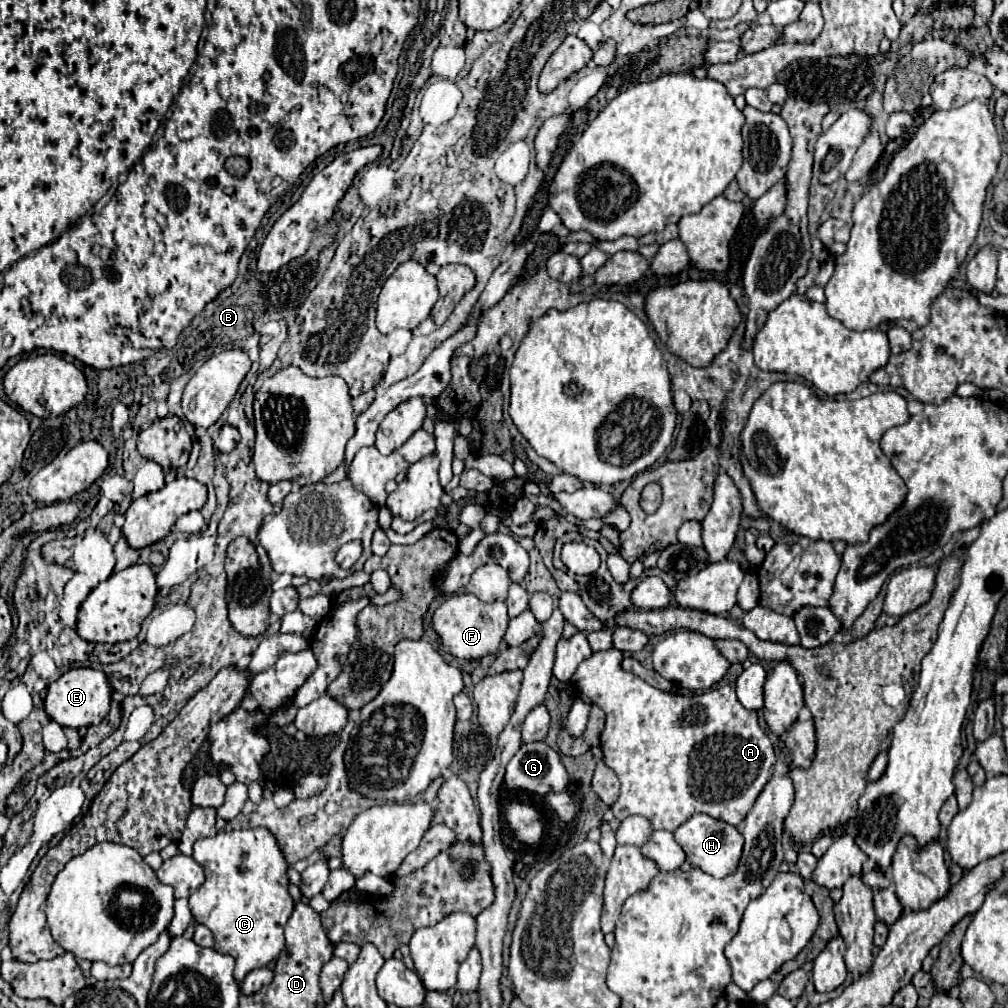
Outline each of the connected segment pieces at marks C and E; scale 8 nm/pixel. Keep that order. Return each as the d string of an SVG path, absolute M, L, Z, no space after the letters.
M238 829L238 831L218 831L212 837L198 839L194 843L194 855L192 855L206 873L204 885L190 895L190 909L198 923L206 925L214 933L214 949L226 955L232 955L236 959L234 977L240 983L250 971L270 965L280 951L284 949L284 927L292 915L294 901L288 893L288 875L286 875L286 859L282 851L276 845L274 835L264 829Z
M90 667L70 669L48 685L44 709L46 709L48 717L62 727L80 729L80 727L98 725L110 711L110 683L108 683L108 677L102 671L96 671L96 669L90 669Z

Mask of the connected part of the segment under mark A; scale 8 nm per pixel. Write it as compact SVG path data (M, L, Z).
M608 649L608 651L598 651L594 653L590 659L586 659L584 663L580 663L580 667L576 669L576 673L572 675L572 683L578 687L578 691L582 695L586 695L592 703L596 703L598 707L604 709L606 713L606 727L600 735L600 749L602 749L602 759L604 763L618 775L622 787L620 787L620 797L616 799L616 803L612 805L612 813L618 821L624 821L626 817L630 815L644 815L650 819L652 827L654 829L668 829L668 831L674 831L676 827L680 827L682 823L686 823L692 815L696 813L706 813L714 819L722 819L730 825L738 825L746 813L752 809L756 797L760 795L764 783L772 777L772 767L776 763L776 755L774 755L774 747L772 747L772 741L768 739L768 735L760 729L758 725L758 715L756 711L748 711L742 707L742 703L738 701L736 693L734 693L734 687L732 685L722 685L722 687L716 687L716 689L710 689L706 693L700 693L700 695L676 695L676 693L666 693L666 691L660 691L652 685L648 685L644 679L624 671L620 667L622 663L622 653L616 651L616 649Z

